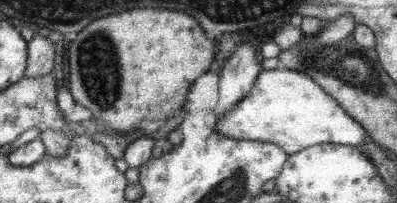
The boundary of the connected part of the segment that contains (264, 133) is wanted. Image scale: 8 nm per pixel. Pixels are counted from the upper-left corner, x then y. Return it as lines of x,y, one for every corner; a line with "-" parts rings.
281,67
262,71
253,91
232,112
218,121
213,121
213,124
222,135
236,140
276,143
290,155
314,145
330,143
360,148
368,141
365,129
344,112
337,101
329,96
312,76

